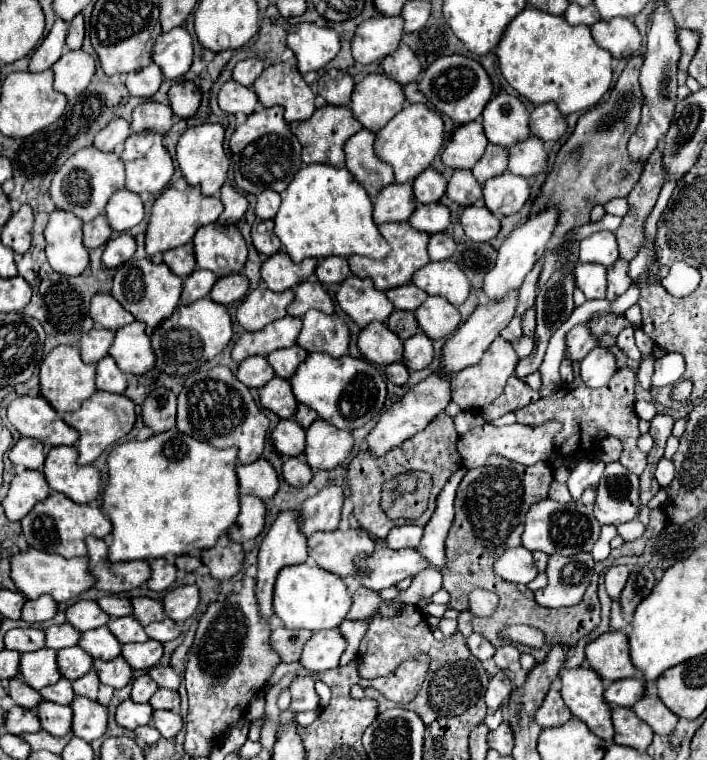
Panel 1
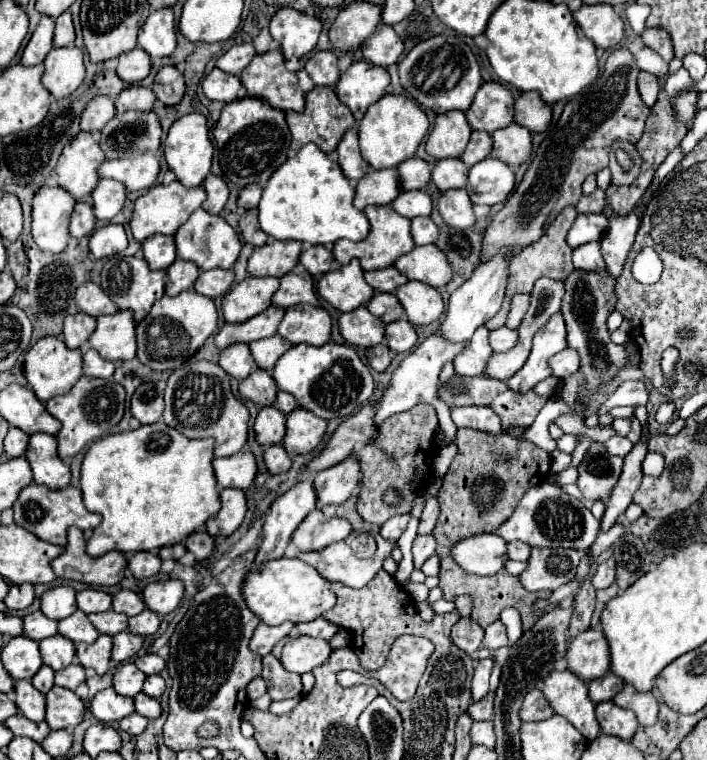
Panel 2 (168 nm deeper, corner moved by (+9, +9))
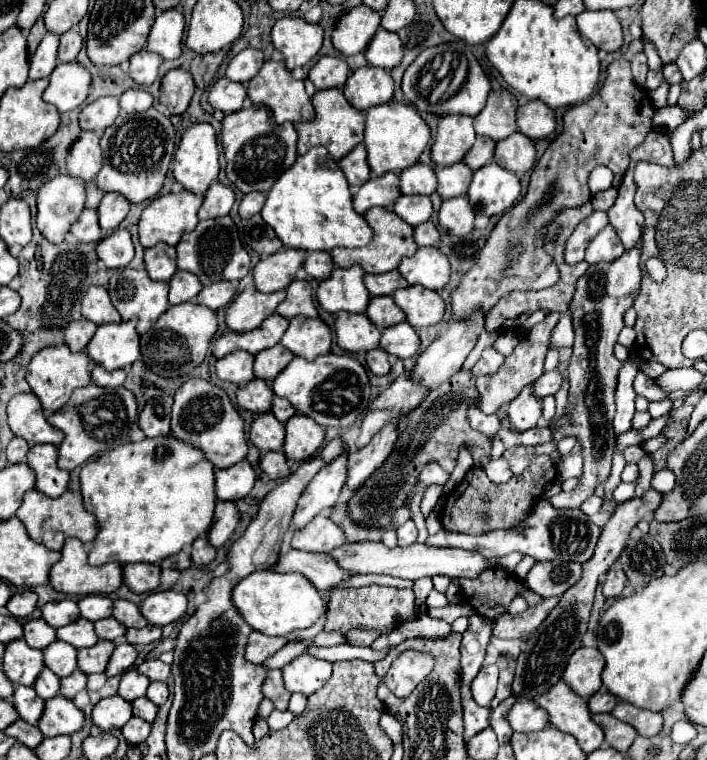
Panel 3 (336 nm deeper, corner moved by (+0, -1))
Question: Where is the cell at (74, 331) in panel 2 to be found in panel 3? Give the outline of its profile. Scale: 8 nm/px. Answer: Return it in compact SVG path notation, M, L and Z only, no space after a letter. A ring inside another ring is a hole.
M80 319L80 321L72 321L66 331L64 331L64 341L66 345L78 353L78 351L84 351L88 341L92 339L92 333L96 331L96 325L88 319Z

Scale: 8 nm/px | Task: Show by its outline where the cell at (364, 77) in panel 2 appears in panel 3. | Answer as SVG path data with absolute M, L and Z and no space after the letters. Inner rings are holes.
M360 67L352 71L344 83L344 97L360 111L366 111L372 105L382 105L392 99L394 81L388 71L380 67Z

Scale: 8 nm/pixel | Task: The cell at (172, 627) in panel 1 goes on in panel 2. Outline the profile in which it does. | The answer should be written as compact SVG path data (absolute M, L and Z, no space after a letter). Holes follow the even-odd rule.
M145 609L143 613L129 617L129 631L137 635L155 635L159 625L161 625L161 617L151 609Z

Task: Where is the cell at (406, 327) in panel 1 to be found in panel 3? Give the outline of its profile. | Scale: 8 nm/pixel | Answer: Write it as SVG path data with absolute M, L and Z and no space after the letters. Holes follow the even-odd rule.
M370 297L370 303L368 303L368 309L366 309L366 315L380 327L380 329L386 329L386 327L392 327L400 321L404 321L404 311L392 301L392 297Z

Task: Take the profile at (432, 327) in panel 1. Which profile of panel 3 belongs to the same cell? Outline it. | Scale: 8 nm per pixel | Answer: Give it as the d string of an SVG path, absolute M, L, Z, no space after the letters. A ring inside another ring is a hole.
M410 285L404 289L396 289L392 293L396 305L406 313L406 321L412 327L428 327L436 325L444 317L444 301L442 297L420 285Z

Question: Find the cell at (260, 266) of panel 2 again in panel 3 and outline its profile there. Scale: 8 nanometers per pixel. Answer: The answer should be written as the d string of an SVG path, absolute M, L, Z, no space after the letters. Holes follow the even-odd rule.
M286 249L268 255L266 259L260 259L258 265L254 267L256 289L262 293L274 293L286 289L296 277L296 271L302 267L302 263L304 263L304 251L300 249Z

